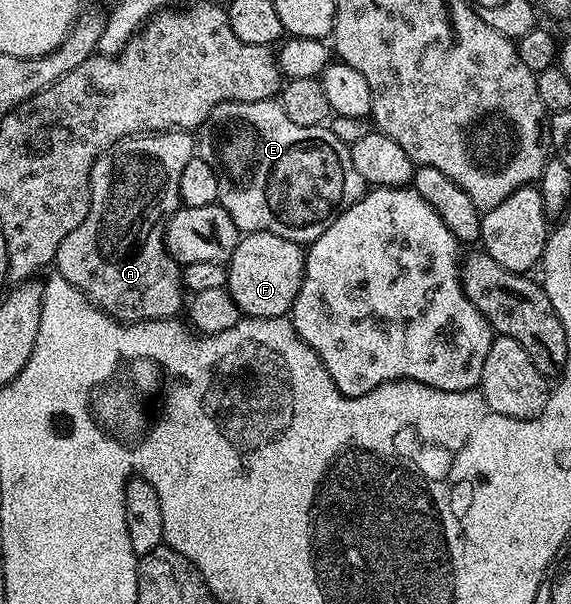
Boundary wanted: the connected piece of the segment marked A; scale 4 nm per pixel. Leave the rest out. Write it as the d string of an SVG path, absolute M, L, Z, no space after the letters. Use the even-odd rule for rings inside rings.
M175 129L121 139L94 163L90 174L90 202L86 205L88 217L60 241L54 263L57 274L80 288L101 311L114 319L143 323L149 319L172 319L181 307L183 310L182 267L166 251L166 222L181 204L180 177L184 165L195 155L195 136Z

